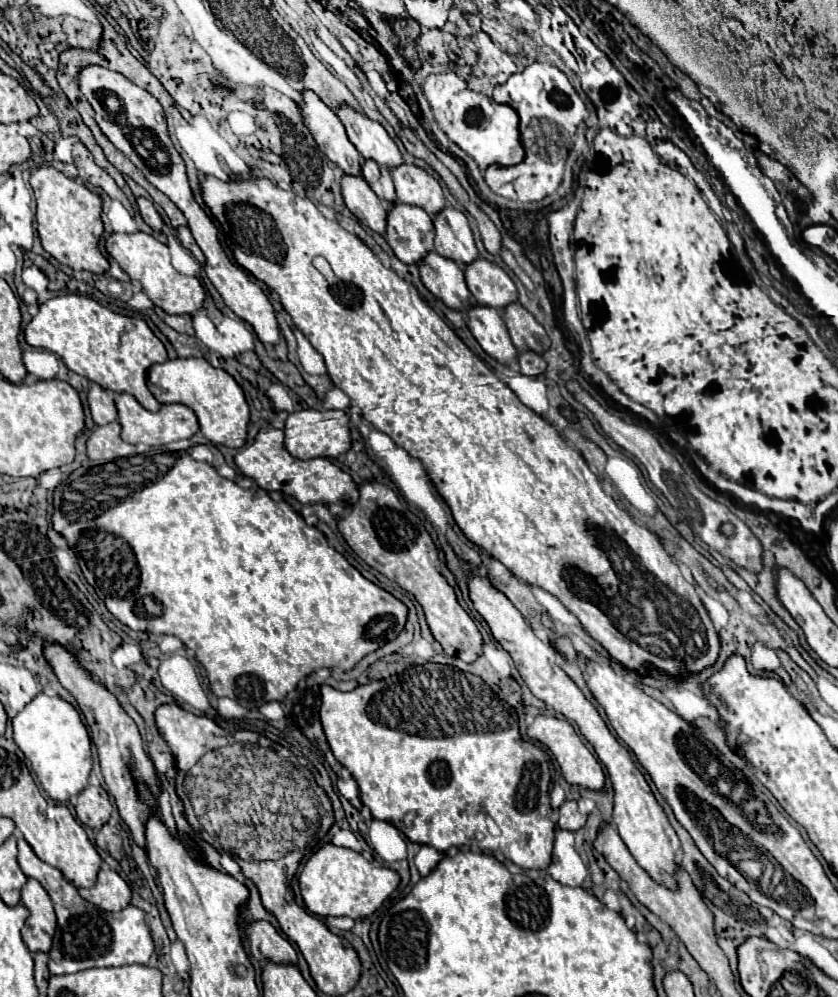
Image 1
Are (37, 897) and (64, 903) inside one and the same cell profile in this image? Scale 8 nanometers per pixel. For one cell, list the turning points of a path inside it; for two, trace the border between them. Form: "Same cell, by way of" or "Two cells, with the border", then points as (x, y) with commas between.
Two cells, with the border (28, 878), (38, 880), (51, 897), (57, 919), (57, 929), (53, 936), (53, 941)

